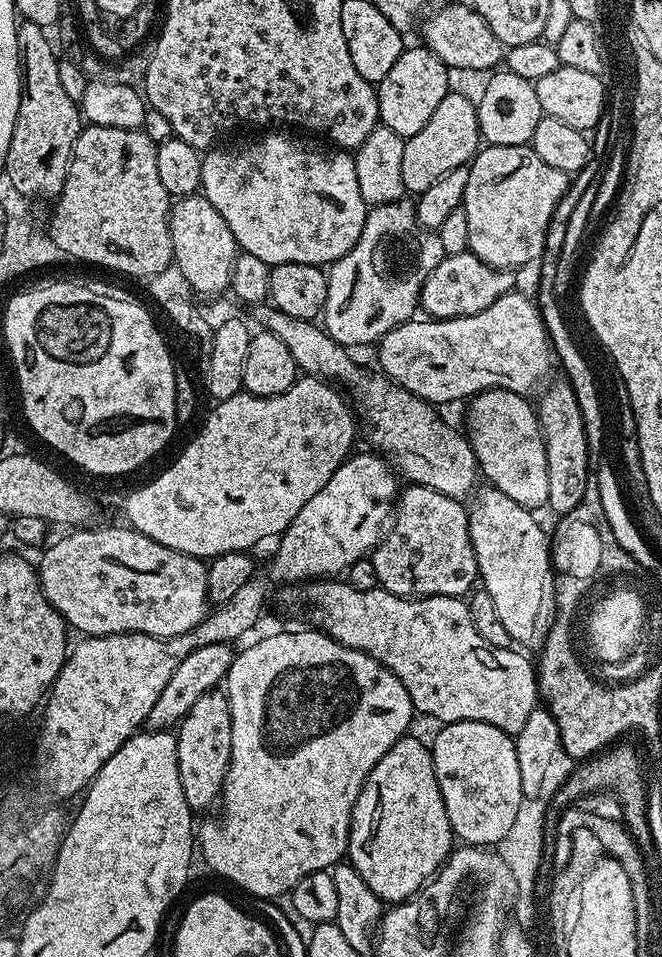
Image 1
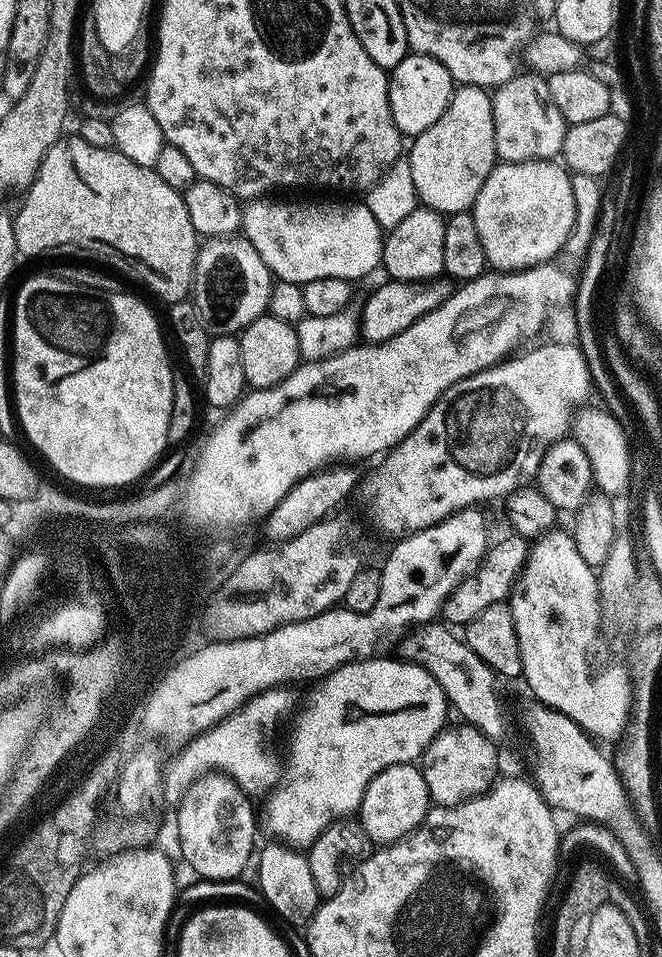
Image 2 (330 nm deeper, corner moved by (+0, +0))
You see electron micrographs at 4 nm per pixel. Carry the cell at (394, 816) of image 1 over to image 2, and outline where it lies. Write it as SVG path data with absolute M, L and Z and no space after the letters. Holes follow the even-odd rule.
M415 763L395 764L379 772L366 786L366 794L362 798L358 809L358 819L361 826L366 830L368 837L372 839L373 845L387 846L389 844L395 844L398 840L403 840L415 828L420 827L424 823L429 807L428 782L423 777L421 769Z

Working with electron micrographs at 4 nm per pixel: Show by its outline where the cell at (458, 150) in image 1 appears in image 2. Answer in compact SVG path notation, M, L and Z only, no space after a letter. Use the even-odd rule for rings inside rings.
M475 84L457 87L442 118L438 118L434 126L422 130L411 144L406 158L410 162L417 201L441 214L469 211L476 203L478 190L482 190L486 178L498 163L491 95Z

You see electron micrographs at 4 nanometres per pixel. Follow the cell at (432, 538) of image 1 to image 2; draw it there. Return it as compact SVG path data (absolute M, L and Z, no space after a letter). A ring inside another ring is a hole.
M509 535L505 540L498 541L497 544L495 541L485 552L483 560L476 565L476 571L448 595L448 600L442 609L442 616L449 625L466 626L474 618L478 618L478 614L482 614L482 610L486 610L486 606L505 603L511 597L512 590L516 587L520 574L524 570L524 564L528 560L530 544L520 535Z

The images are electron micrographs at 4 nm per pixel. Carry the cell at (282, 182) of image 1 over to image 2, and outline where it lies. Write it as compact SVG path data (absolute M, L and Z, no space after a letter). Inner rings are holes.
M256 198L242 208L243 235L258 250L262 262L272 271L277 281L285 284L306 285L314 278L342 278L359 282L363 276L379 269L384 255L385 233L378 226L367 203L347 204L347 199L332 198L329 204L275 204L272 198Z

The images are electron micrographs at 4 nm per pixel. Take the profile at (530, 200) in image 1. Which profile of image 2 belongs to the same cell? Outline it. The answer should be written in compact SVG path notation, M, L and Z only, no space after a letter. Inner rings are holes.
M555 159L527 160L521 164L497 163L482 190L478 190L478 198L470 211L474 226L478 226L478 236L482 238L482 248L486 250L486 258L493 269L516 270L521 266L551 261L555 257L552 255L567 245L576 217L572 176L569 169Z

